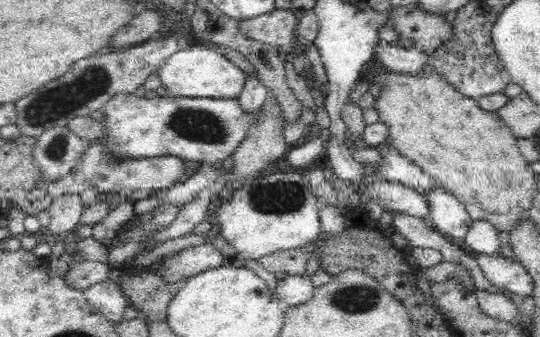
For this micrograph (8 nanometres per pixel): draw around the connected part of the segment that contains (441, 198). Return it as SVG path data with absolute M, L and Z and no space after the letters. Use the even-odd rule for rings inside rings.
M433 187L431 191L424 192L424 194L427 197L433 230L448 239L458 238L463 241L474 222L464 205L440 187Z

